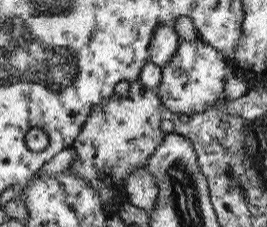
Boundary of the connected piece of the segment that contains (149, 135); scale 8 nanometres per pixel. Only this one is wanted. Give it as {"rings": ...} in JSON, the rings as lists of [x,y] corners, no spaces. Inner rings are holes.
{"rings":[[[135,81],[130,84],[127,95],[109,99],[107,103],[95,106],[87,117],[86,125],[80,137],[70,147],[75,154],[75,161],[69,170],[85,178],[109,207],[115,200],[125,199],[125,178],[133,168],[147,166],[151,154],[155,153],[163,140],[161,131],[161,103],[145,84]]]}

